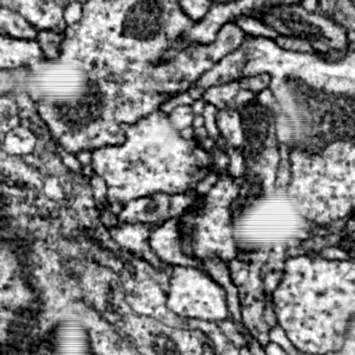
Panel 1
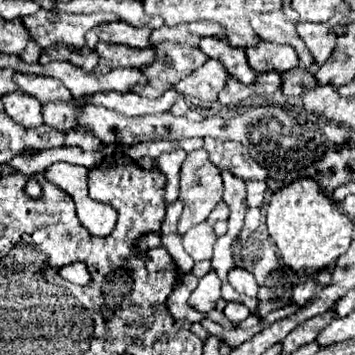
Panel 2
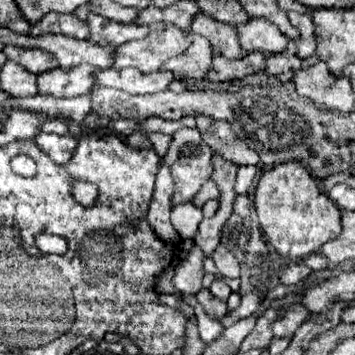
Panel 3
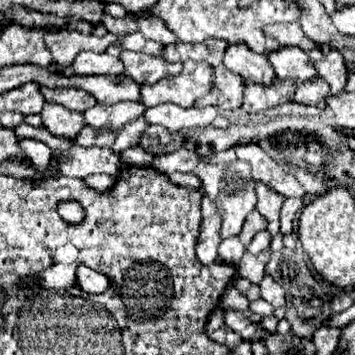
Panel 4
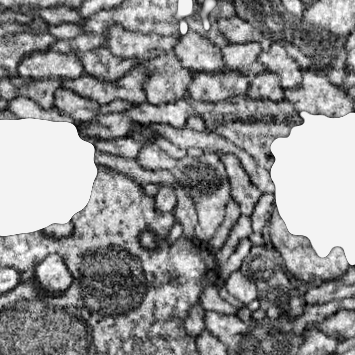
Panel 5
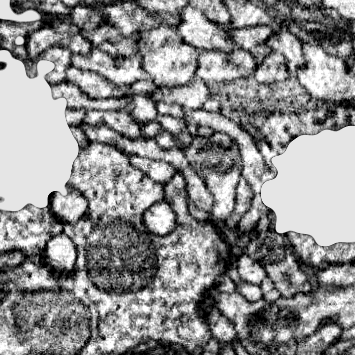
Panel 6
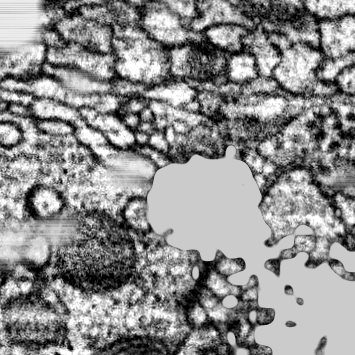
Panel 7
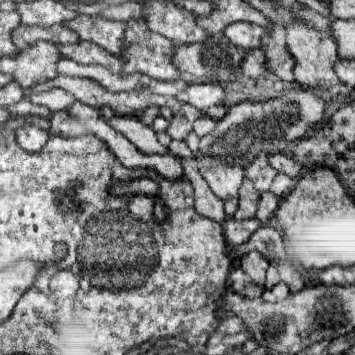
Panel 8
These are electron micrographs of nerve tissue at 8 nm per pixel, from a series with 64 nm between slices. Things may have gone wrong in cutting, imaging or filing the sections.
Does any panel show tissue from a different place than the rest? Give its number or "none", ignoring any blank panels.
1

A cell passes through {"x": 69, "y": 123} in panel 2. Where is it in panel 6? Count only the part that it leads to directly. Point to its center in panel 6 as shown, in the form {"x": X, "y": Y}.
{"x": 95, "y": 88}

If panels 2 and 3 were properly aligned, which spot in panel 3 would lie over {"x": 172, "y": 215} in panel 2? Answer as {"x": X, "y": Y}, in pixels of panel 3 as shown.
{"x": 159, "y": 194}

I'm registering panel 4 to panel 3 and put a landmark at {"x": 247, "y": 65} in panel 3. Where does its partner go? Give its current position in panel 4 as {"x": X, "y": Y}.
{"x": 284, "y": 97}

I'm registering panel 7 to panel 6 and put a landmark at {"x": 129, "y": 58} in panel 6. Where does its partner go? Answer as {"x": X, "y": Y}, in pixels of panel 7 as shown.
{"x": 107, "y": 56}

